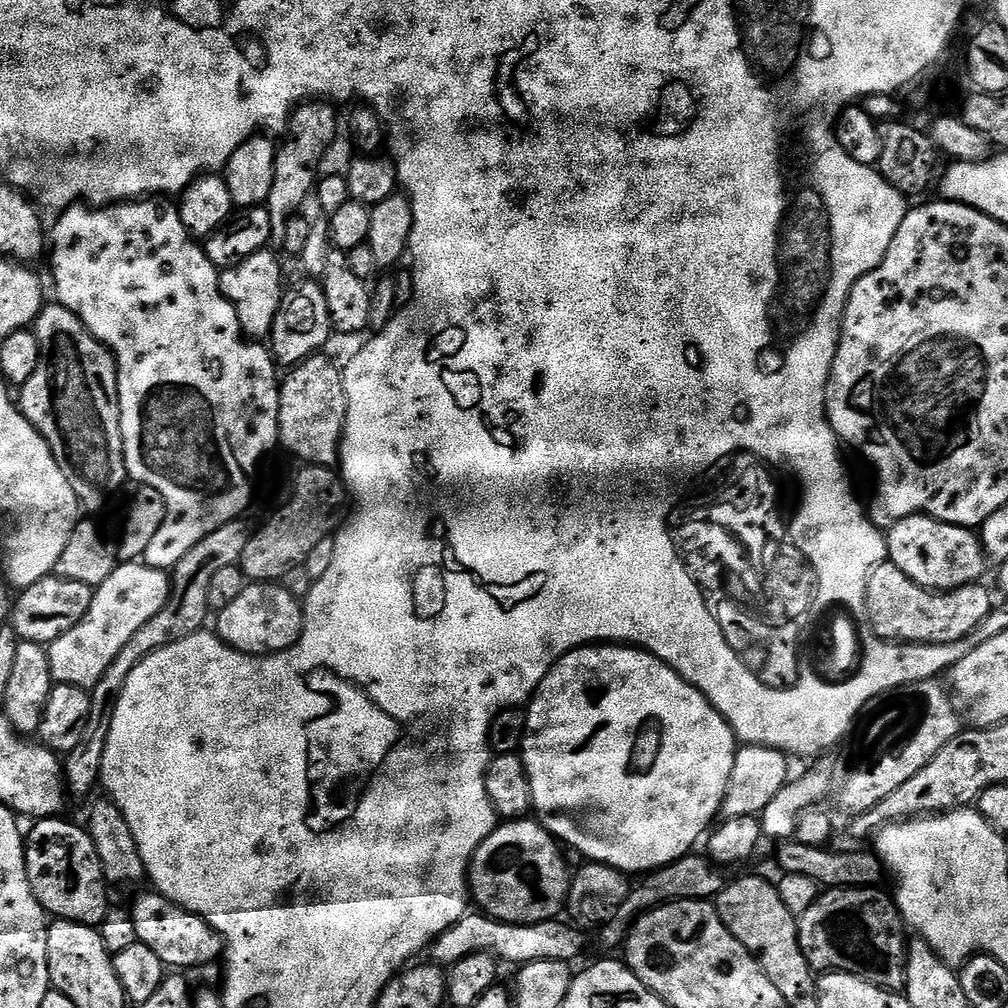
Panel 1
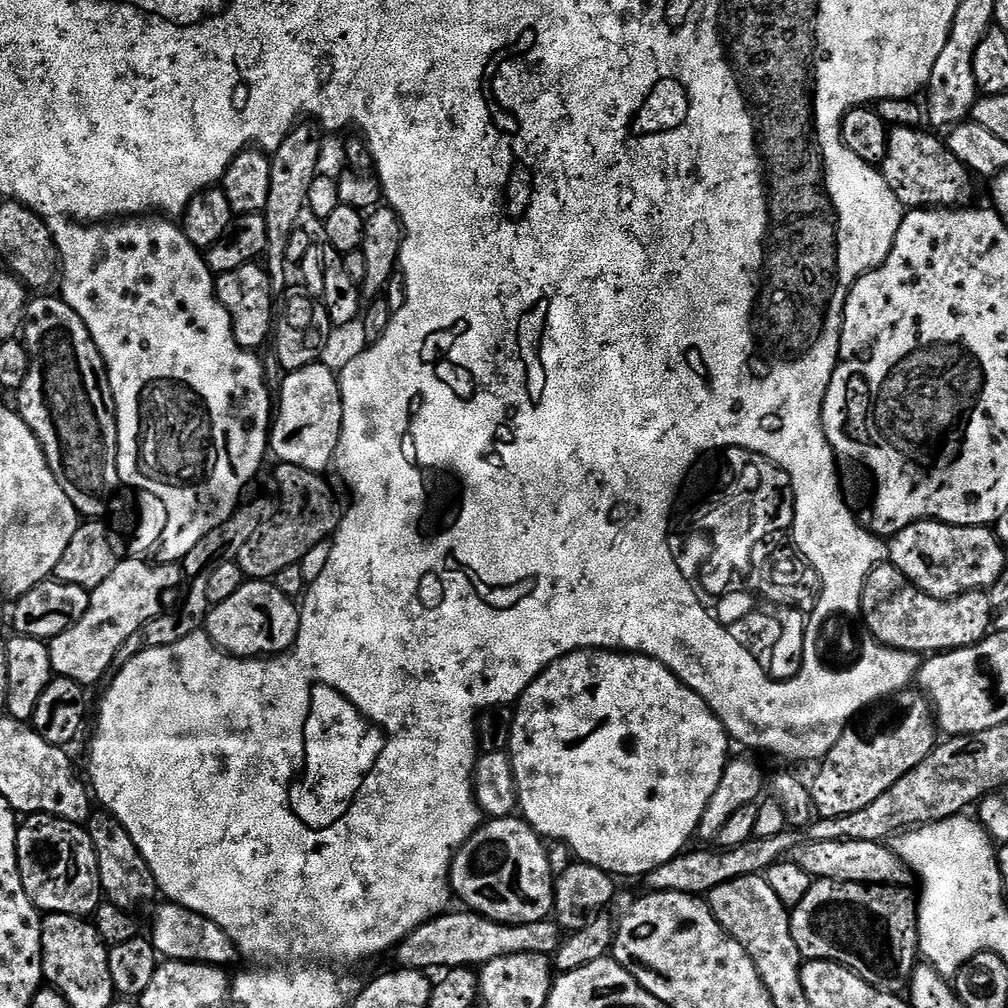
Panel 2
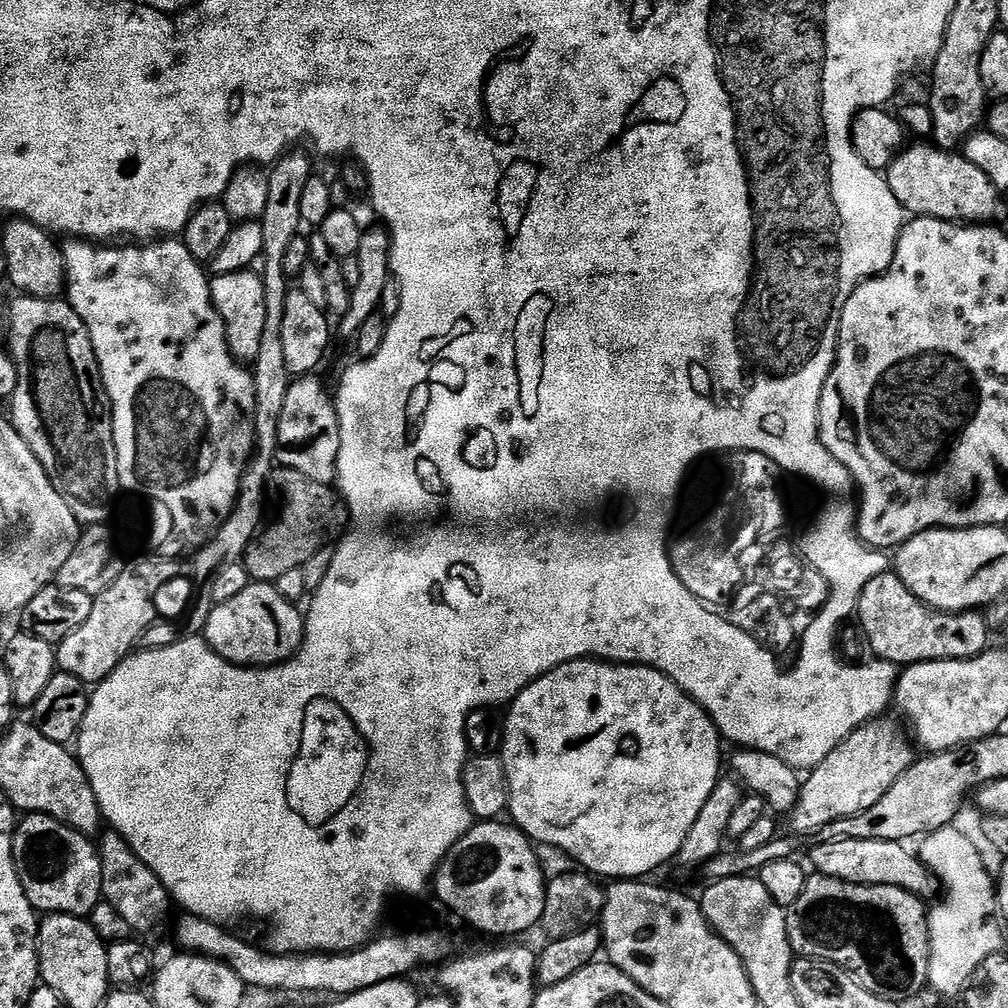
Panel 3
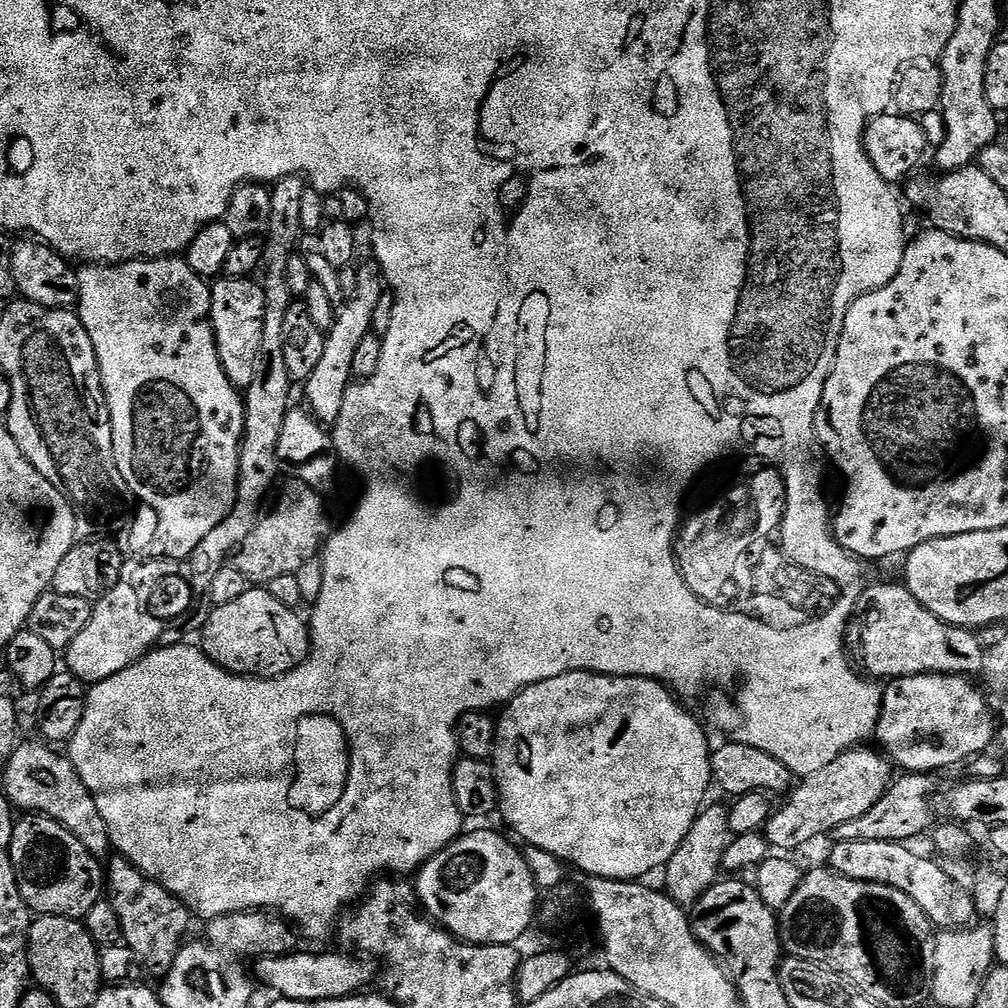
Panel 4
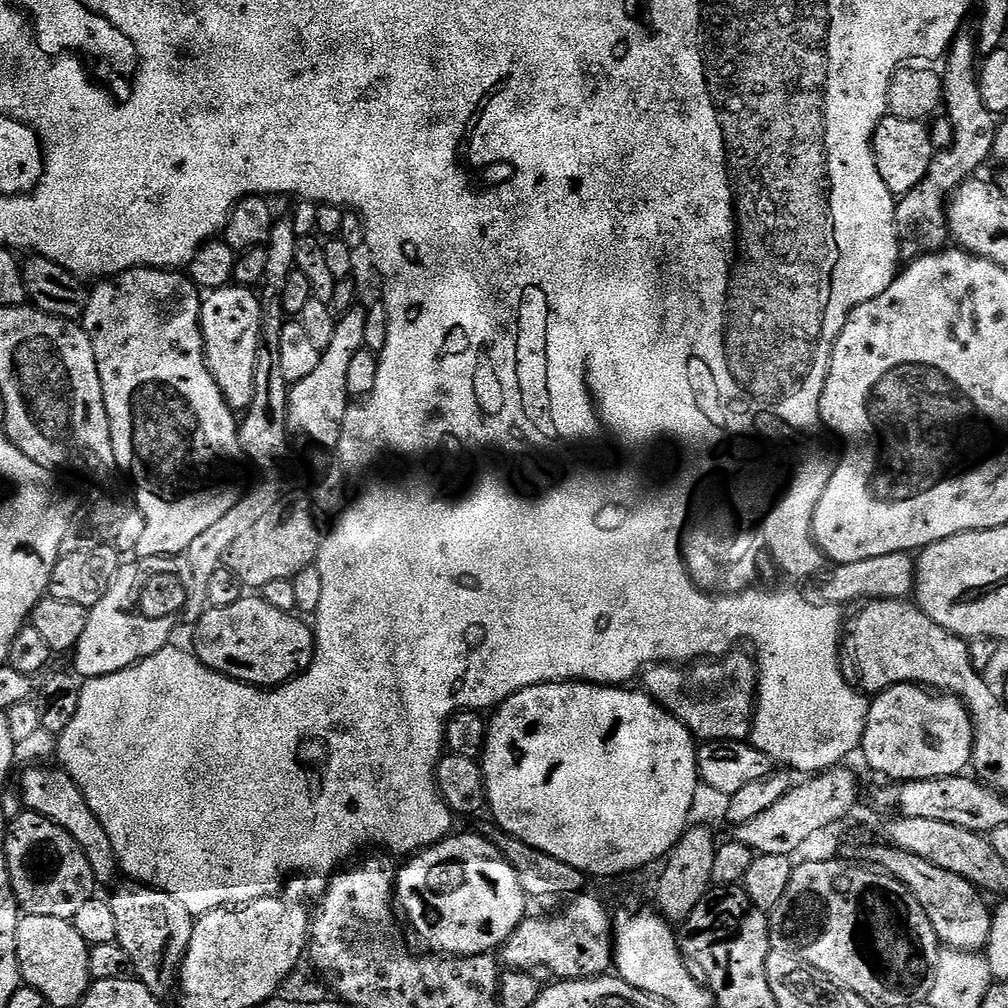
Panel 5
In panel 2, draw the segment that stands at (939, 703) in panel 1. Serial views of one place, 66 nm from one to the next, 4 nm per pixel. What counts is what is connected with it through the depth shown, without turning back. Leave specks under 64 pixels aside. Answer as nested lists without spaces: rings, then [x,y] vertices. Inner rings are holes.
[[[923,695],[917,698],[916,704],[908,704],[908,712],[904,712],[900,720],[892,720],[892,712],[884,712],[880,720],[868,720],[868,732],[864,732],[859,723],[845,728],[838,742],[825,754],[819,765],[820,773],[810,780],[815,815],[826,820],[842,818],[870,806],[870,802],[886,794],[898,778],[906,778],[918,762],[932,753],[937,743],[934,713]]]

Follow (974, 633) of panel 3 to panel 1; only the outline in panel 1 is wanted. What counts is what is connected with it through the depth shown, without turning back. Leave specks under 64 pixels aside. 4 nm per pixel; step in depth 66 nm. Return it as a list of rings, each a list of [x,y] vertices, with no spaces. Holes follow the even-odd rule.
[[[879,564],[868,575],[864,605],[874,634],[883,640],[902,644],[949,644],[964,640],[990,614],[994,599],[984,582],[951,588],[949,592],[933,592],[914,583],[898,566]]]

